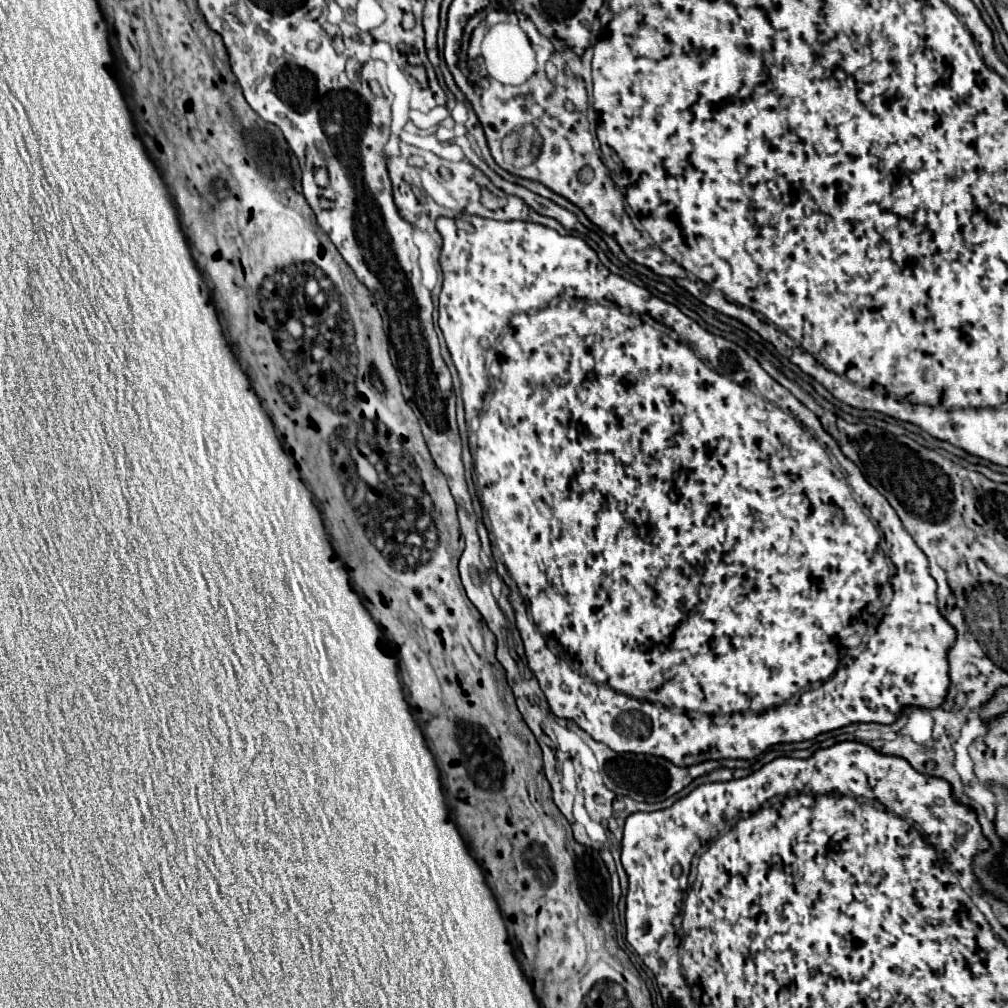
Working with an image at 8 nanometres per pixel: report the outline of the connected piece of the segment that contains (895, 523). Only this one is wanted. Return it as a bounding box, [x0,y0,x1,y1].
[437,214,957,766]

